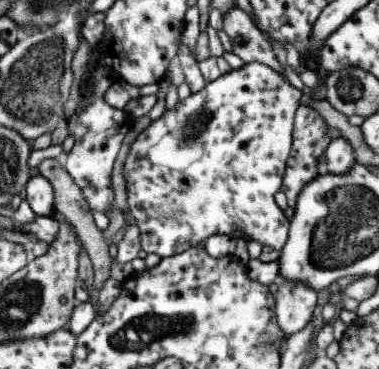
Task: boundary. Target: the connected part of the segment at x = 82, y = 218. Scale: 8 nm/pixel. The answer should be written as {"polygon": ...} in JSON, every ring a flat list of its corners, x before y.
{"polygon":[[46,158,41,161,37,168,39,173,46,177,53,185,55,209,66,217,66,220,75,228,76,234,80,237,80,241,92,261,95,288,100,293,102,284,111,276,110,266,112,265,112,258,110,257,110,253,108,253,111,238,106,239,102,235,102,231,95,225,93,221,94,210,90,209,88,202,84,199,84,195,82,195,80,187,74,183,72,176,64,169,62,162,62,158]]}

